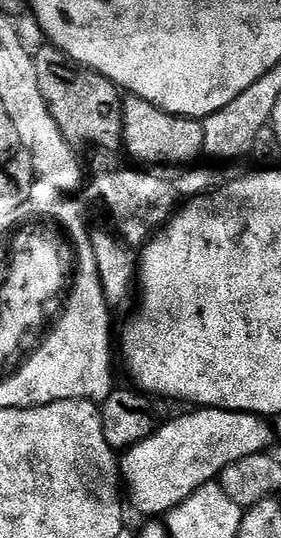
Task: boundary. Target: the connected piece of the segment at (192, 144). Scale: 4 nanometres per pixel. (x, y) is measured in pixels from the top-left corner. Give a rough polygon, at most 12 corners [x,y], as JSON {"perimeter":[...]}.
{"perimeter":[[125,95],[122,148],[148,170],[205,155],[201,121]]}

